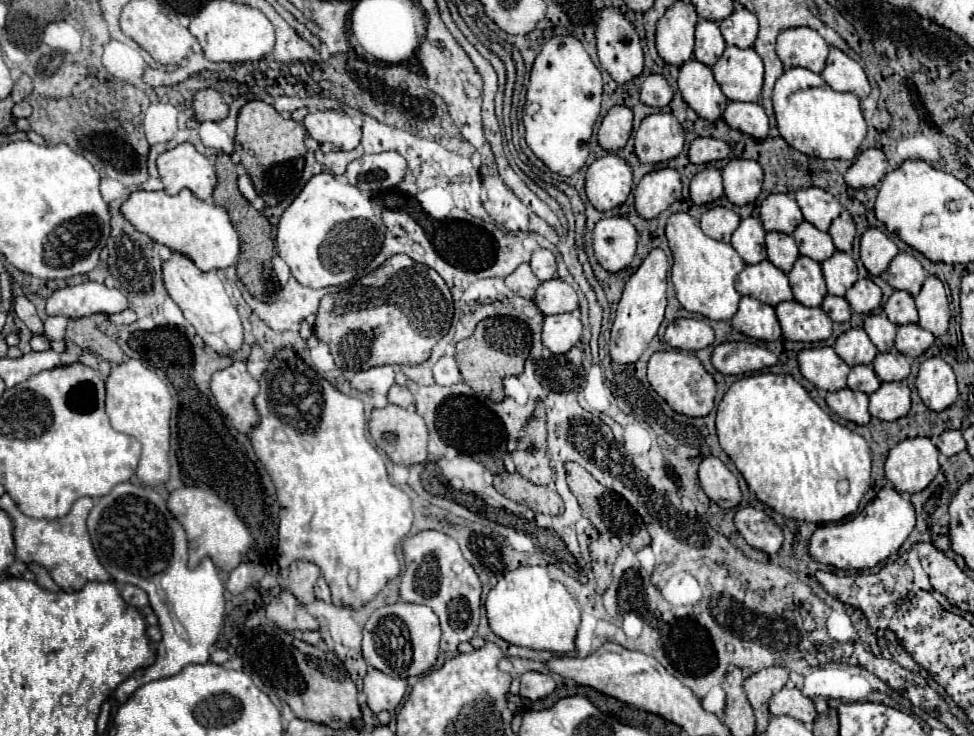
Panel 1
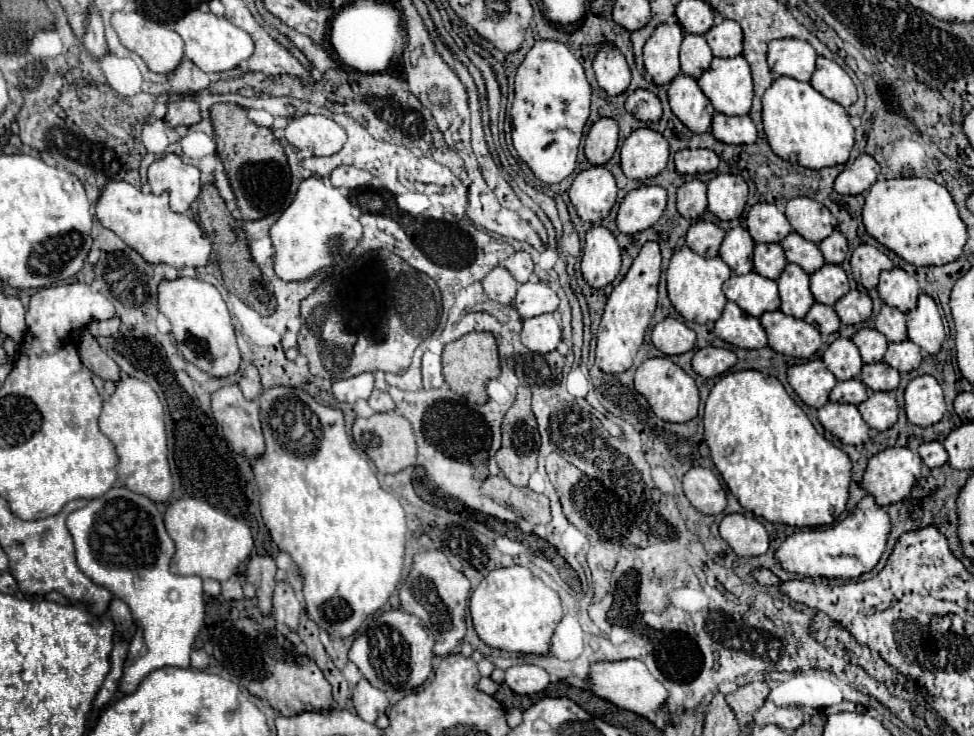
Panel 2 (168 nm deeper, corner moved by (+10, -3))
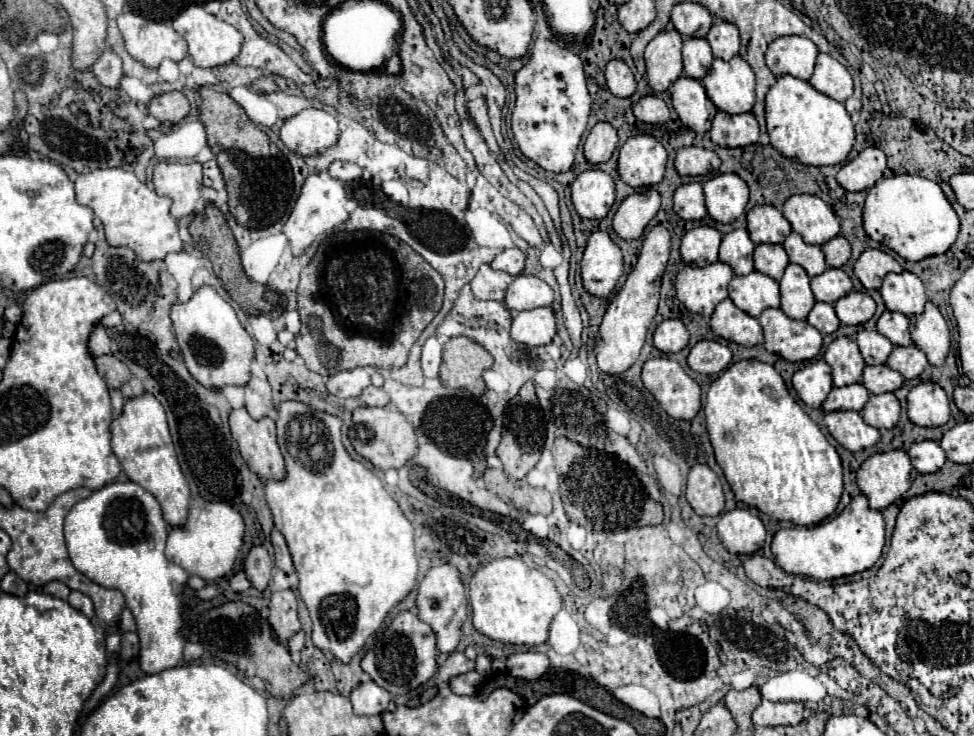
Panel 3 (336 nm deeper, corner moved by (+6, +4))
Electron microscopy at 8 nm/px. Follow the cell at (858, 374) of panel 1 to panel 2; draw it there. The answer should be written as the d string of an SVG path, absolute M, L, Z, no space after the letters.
M849 379L849 381L839 381L833 387L833 391L829 395L829 401L833 401L833 403L853 403L853 405L859 405L867 397L869 397L867 387L859 379Z

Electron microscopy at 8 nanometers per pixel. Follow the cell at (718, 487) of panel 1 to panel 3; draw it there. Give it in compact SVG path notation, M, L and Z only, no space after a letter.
M695 464L687 476L687 500L699 516L717 516L725 506L719 476L707 464Z

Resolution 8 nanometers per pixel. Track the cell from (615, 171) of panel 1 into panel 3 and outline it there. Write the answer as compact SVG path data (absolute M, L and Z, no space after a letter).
M599 168L581 172L571 186L571 198L581 218L605 218L615 202L613 176Z

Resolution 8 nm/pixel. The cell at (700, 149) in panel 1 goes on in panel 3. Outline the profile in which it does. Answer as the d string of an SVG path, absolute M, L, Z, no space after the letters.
M687 146L679 148L675 156L675 168L681 176L705 176L717 172L721 166L719 156L713 150Z

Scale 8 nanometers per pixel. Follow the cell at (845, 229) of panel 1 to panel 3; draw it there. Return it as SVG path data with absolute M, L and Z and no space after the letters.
M841 234L835 236L833 240L825 242L821 246L821 250L825 254L827 266L831 266L831 268L841 268L843 264L847 264L847 260L851 256L851 244Z

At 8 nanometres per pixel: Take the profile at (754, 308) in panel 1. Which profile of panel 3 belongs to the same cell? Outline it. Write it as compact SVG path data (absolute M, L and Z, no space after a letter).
M731 298L723 300L713 316L711 316L711 330L731 342L741 346L757 346L763 344L763 330L757 318L749 316L747 312L739 310Z

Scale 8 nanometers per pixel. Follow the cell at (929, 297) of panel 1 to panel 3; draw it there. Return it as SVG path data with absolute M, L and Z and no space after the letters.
M933 302L925 304L925 312L911 316L911 338L927 354L933 366L941 366L949 352L949 328Z

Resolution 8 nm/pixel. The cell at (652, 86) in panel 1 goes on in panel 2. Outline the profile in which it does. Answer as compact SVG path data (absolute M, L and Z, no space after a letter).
M637 89L635 93L631 93L627 97L625 107L627 107L627 111L635 119L639 119L643 123L647 123L647 121L659 121L661 119L661 101L651 91Z

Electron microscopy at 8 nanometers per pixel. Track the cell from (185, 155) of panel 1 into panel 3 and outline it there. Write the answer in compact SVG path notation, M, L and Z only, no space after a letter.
M161 160L159 164L155 164L153 184L159 196L169 196L173 200L171 212L175 218L193 214L201 202L201 164Z

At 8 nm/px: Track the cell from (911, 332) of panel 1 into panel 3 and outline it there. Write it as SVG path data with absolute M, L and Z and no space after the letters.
M911 344L911 346L895 346L887 358L887 364L889 368L901 372L905 378L915 378L925 370L929 362L925 352L919 350L915 344Z

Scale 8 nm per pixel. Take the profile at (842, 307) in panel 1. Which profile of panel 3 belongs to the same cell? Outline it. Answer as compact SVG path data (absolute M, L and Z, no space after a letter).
M815 302L813 310L807 316L807 322L815 326L821 334L831 334L839 328L839 318L835 314L835 308L833 304L827 302Z

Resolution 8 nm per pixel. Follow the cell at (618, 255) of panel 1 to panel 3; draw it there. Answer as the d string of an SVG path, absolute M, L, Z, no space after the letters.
M595 230L581 260L581 278L587 292L595 296L609 296L623 274L621 248L605 230Z

